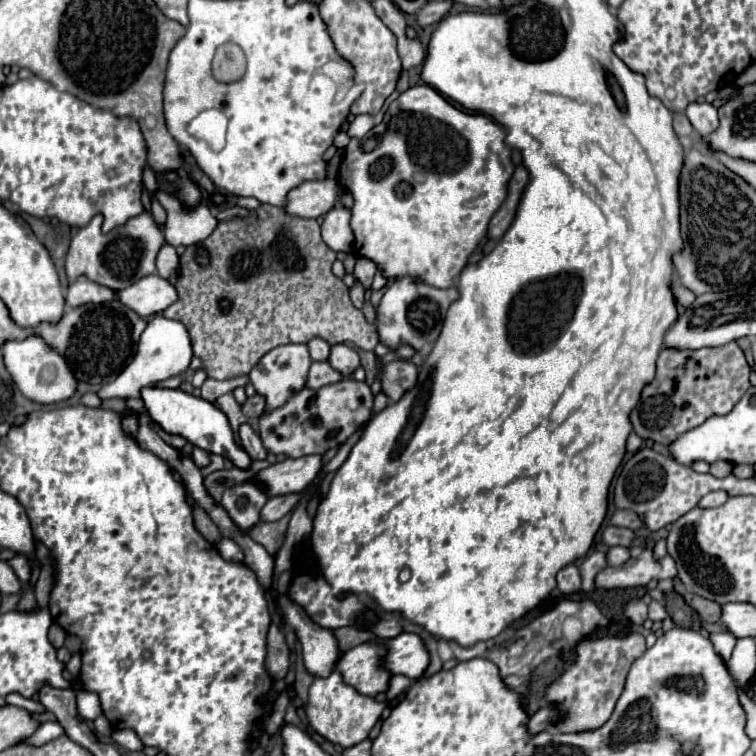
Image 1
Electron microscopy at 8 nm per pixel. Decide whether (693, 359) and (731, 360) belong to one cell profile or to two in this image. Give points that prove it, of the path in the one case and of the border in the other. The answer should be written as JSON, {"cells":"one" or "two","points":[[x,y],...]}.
{"cells":"one","points":[[712,353]]}

